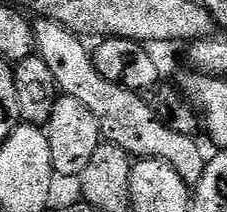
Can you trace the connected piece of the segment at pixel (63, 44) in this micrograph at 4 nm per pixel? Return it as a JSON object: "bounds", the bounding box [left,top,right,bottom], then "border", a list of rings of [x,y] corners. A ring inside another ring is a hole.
{"bounds":[33,18,208,186],"border":[[[45,18],[35,19],[33,25],[37,55],[48,62],[48,70],[52,70],[52,78],[56,78],[59,89],[65,95],[76,98],[76,102],[84,102],[84,106],[92,110],[105,143],[120,146],[134,158],[155,156],[158,160],[168,162],[178,171],[180,178],[184,178],[186,184],[193,186],[200,182],[208,156],[207,153],[202,153],[194,136],[180,134],[169,128],[156,115],[149,99],[116,82],[108,82],[108,78],[104,78],[104,74],[96,70],[91,49],[82,45],[84,40],[79,33],[71,32],[60,22]]]}

